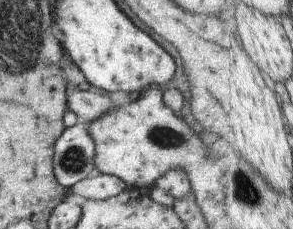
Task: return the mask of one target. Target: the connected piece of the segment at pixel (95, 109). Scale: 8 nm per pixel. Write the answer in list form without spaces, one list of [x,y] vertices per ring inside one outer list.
[[[72,82],[66,83],[66,93],[67,109],[76,115],[77,123],[88,125],[92,121],[100,119],[104,115],[104,111],[108,113],[110,109],[117,107],[110,97],[98,95],[89,90],[80,90],[78,84]]]

